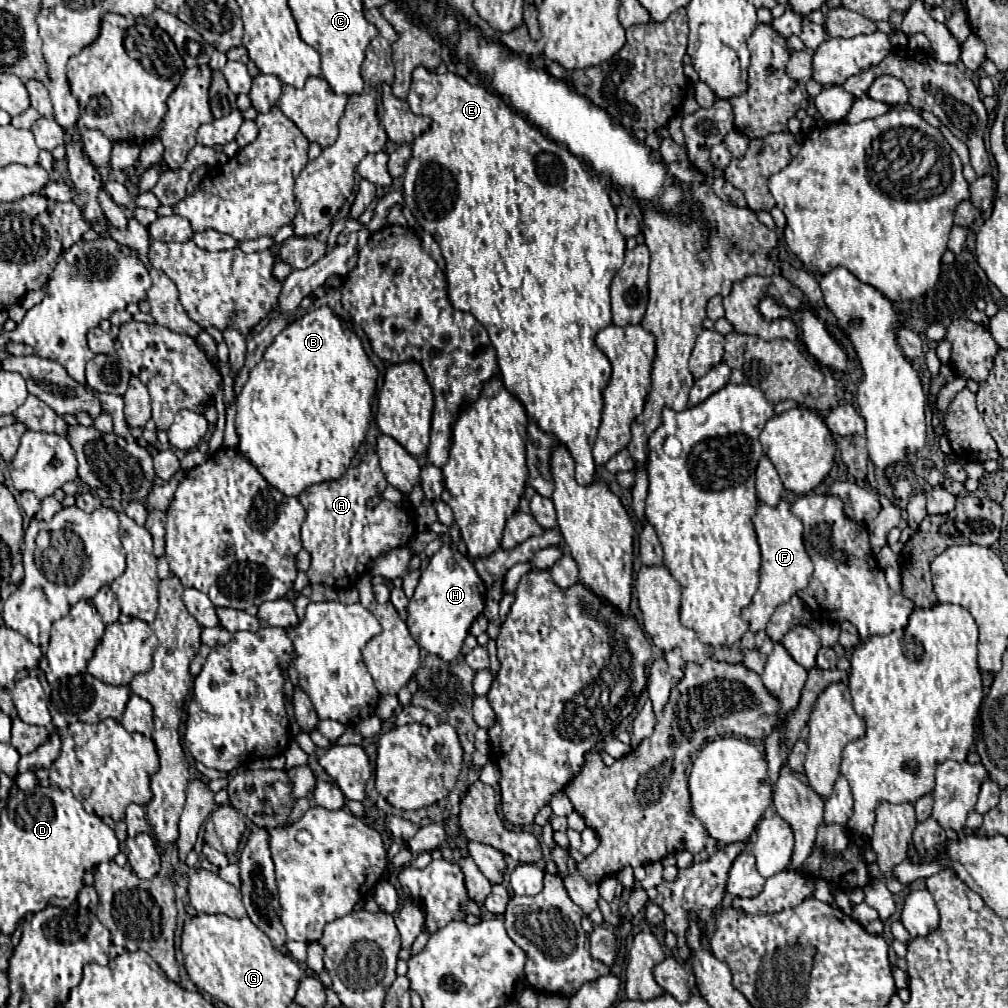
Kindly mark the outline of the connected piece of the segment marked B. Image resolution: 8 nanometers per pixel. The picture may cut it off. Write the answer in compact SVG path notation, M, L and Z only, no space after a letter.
M321 306L313 312L307 312L301 320L299 318L293 320L281 334L277 334L273 344L265 350L263 360L249 372L249 380L243 386L243 392L237 396L237 418L235 418L235 426L237 426L237 434L239 434L237 448L239 448L239 452L243 452L243 456L247 456L251 460L251 464L255 464L255 468L263 474L263 478L271 486L275 486L279 492L283 492L285 496L299 496L311 484L337 480L339 476L343 476L343 472L351 464L351 458L355 456L357 448L365 440L365 434L369 428L369 416L371 416L371 400L375 394L375 382L377 382L377 368L365 354L359 336L347 326L347 322L341 316L337 316L329 306Z

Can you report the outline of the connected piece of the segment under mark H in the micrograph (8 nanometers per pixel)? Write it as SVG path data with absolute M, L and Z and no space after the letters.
M443 546L431 556L425 572L421 572L415 594L407 606L407 628L413 640L427 652L443 660L453 660L461 652L473 620L483 612L485 592L485 584L477 576L471 560L451 546Z

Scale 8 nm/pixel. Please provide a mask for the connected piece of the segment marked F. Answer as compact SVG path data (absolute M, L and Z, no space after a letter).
M781 498L775 508L759 502L757 514L753 516L753 528L761 548L761 584L753 596L751 608L747 606L743 610L743 620L749 622L751 632L759 632L767 626L773 610L779 604L785 604L793 594L807 586L813 572L813 562L803 546L803 522L791 514L785 498Z

